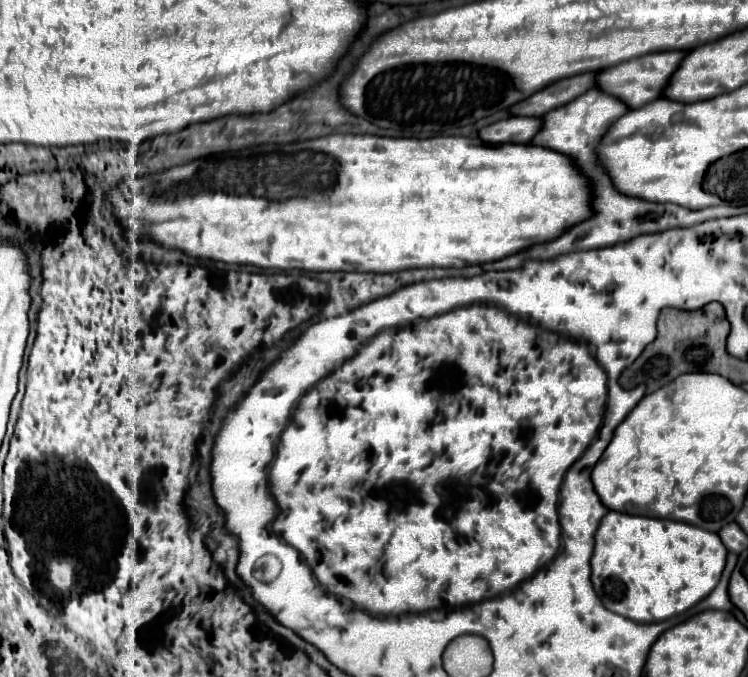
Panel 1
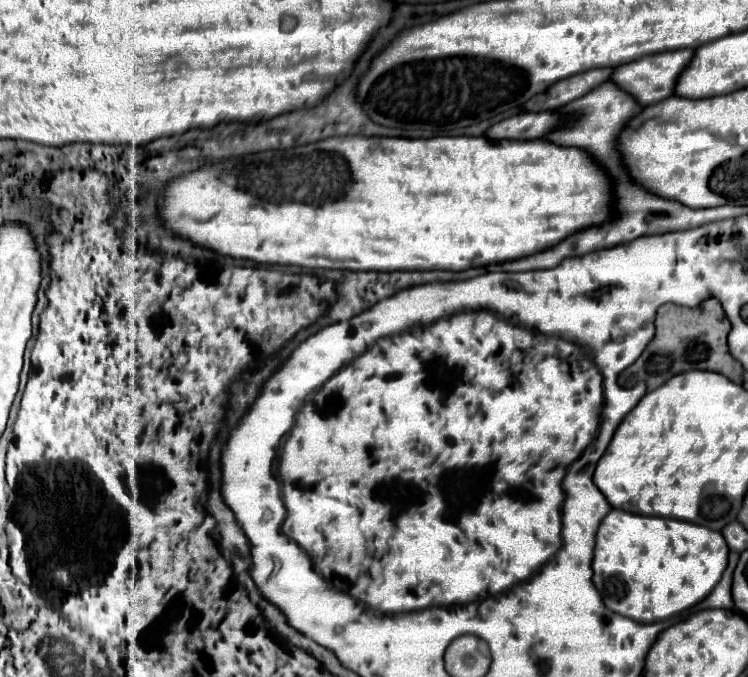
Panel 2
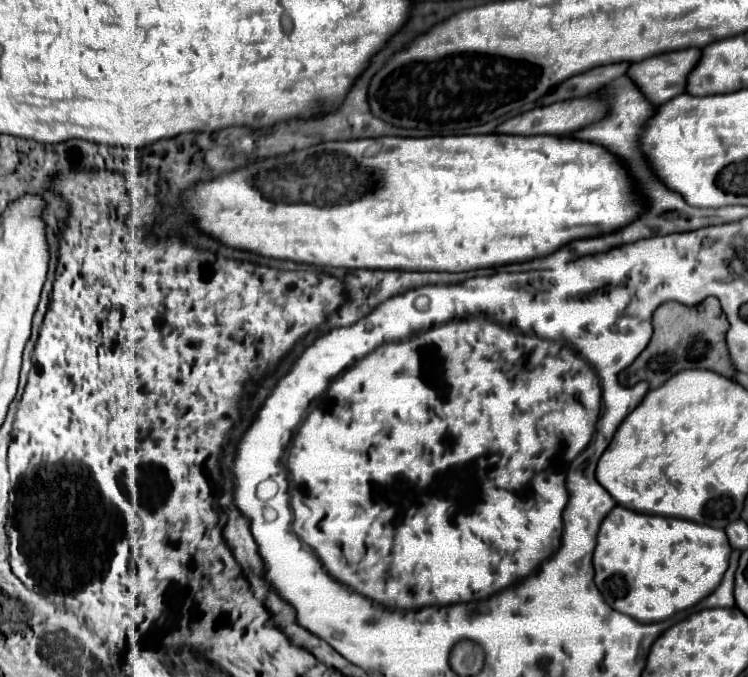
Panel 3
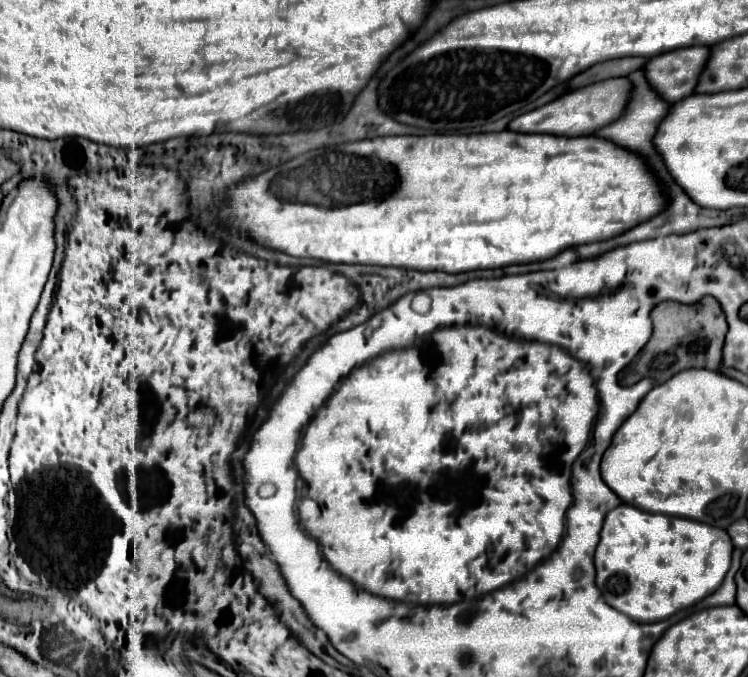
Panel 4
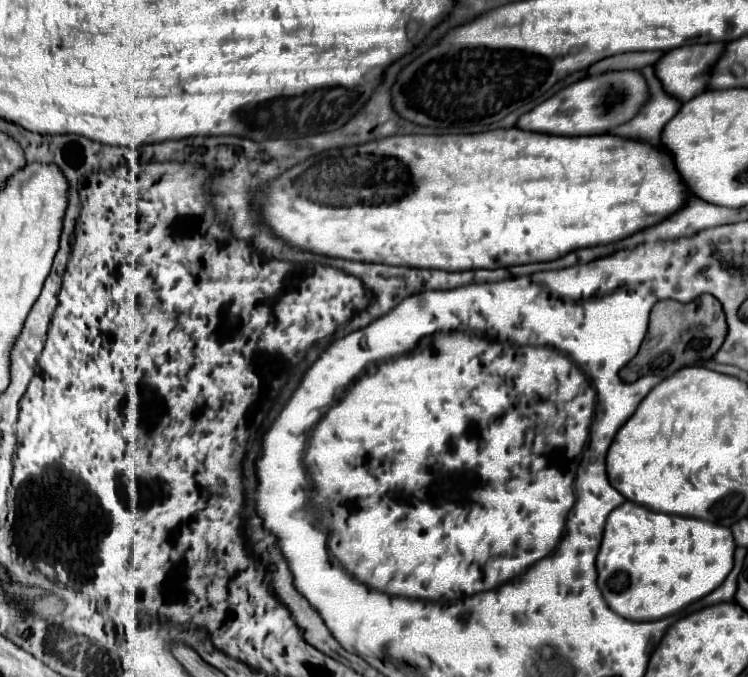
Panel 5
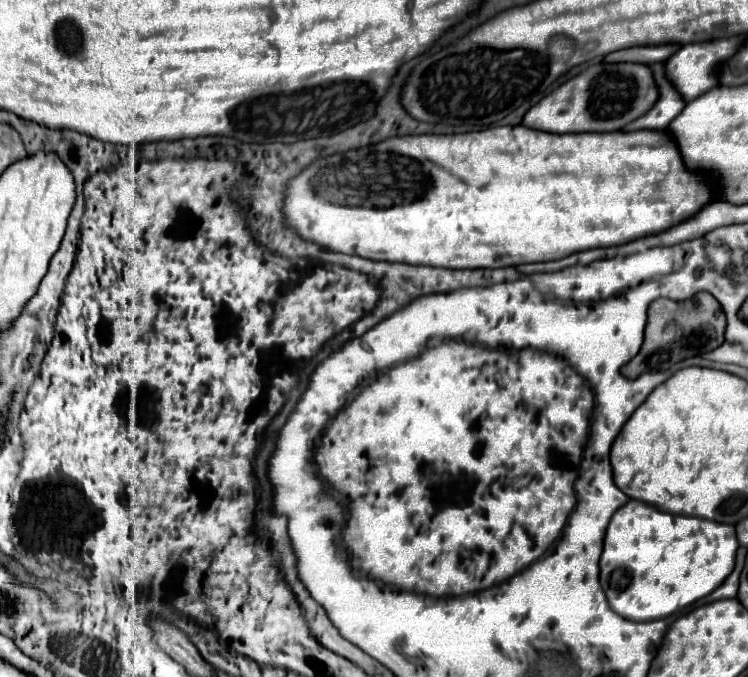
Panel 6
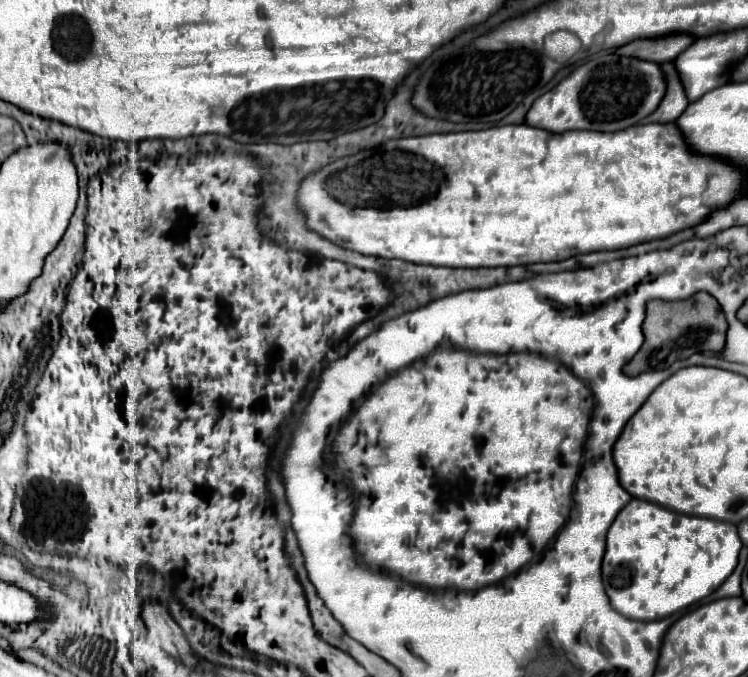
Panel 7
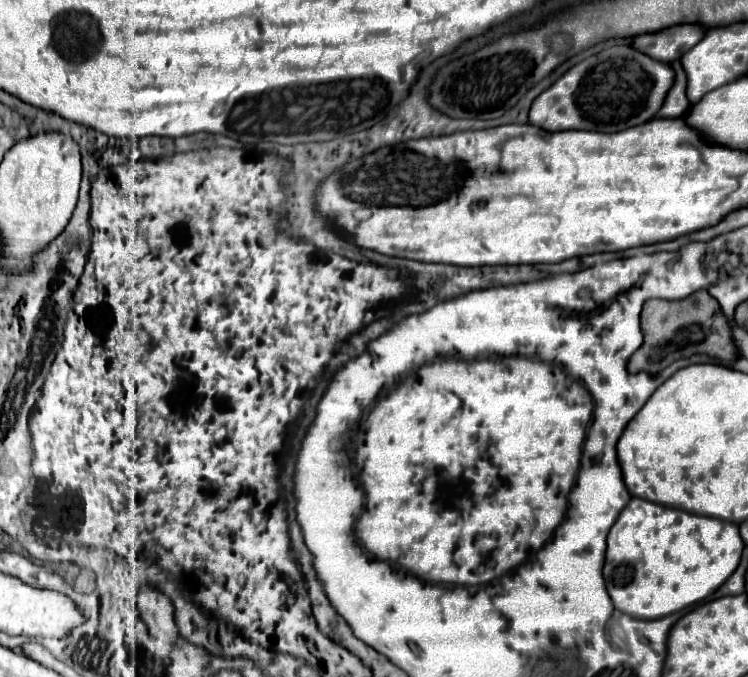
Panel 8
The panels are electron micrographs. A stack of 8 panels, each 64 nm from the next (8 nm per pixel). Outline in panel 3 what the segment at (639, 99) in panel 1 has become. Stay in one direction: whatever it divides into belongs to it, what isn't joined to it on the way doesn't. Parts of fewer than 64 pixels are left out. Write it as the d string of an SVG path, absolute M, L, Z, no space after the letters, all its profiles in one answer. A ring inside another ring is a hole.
M700 48L666 52L662 56L652 56L638 64L632 64L628 76L642 88L644 96L652 104L660 106L686 92L688 76L700 58Z

